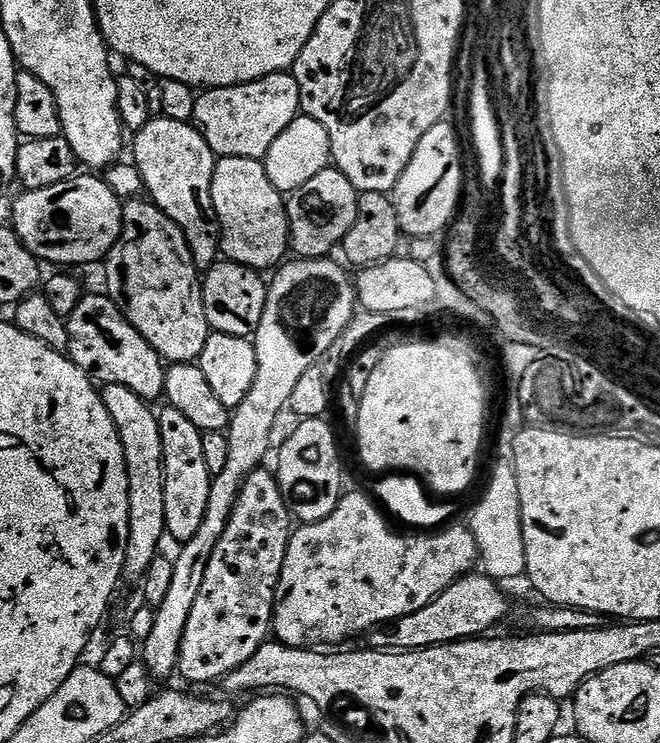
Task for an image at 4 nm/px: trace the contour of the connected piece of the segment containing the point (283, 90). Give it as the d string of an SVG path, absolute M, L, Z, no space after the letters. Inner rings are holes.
M291 71L275 72L261 80L238 86L210 88L196 98L194 123L217 157L237 156L263 161L274 138L301 115L298 82Z

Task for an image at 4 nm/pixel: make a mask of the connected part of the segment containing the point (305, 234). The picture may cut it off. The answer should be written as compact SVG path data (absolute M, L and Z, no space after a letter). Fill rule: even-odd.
M335 166L323 168L310 182L298 186L298 190L287 193L288 238L290 248L297 257L306 260L322 260L333 255L332 251L343 245L354 218L358 218L360 193L350 186L350 178Z

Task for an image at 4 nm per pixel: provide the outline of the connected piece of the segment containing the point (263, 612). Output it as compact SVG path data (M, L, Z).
M261 466L244 479L244 485L238 494L238 502L230 514L230 522L226 522L226 531L223 532L222 538L218 538L218 546L214 546L214 554L210 554L210 566L206 566L206 579L202 582L202 590L198 590L198 598L194 602L194 607L190 610L190 622L186 622L186 634L182 634L182 650L180 651L178 672L192 684L212 684L215 680L216 683L223 681L225 676L229 676L231 672L238 670L238 666L242 666L242 662L246 662L246 658L250 658L250 654L254 654L254 650L258 650L258 646L262 646L269 639L272 612L276 608L276 588L280 585L280 575L286 558L288 539L294 531L294 517L282 498L280 483L277 482L275 475L269 469L267 472L266 469L267 467Z

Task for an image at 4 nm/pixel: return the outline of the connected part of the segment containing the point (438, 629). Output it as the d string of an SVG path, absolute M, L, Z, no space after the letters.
M469 574L458 578L438 598L431 600L422 610L406 614L391 625L381 626L367 633L367 647L372 650L403 650L416 652L420 648L433 648L439 644L454 644L457 640L480 638L508 616L508 596L501 585L489 576Z

